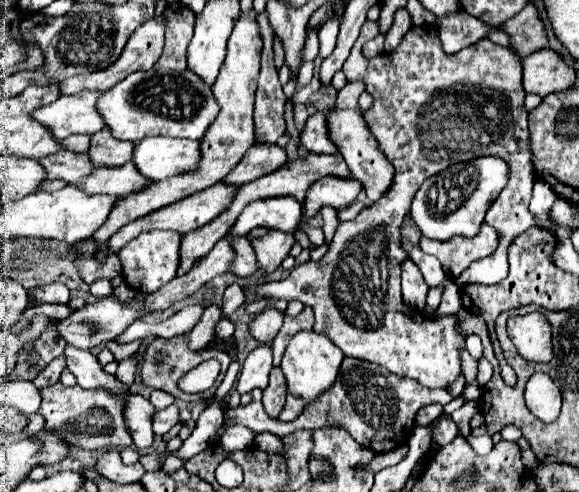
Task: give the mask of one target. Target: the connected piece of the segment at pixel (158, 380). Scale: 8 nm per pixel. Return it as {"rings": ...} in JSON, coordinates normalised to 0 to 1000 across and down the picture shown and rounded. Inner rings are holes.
{"rings":[[[323,679],[306,683],[306,687],[295,687],[295,691],[271,687],[271,691],[250,711],[250,728],[247,728],[247,776],[250,776],[254,785],[261,785],[261,789],[285,793],[285,797],[299,801],[302,809],[313,809],[313,813],[323,813],[323,817],[347,817],[347,813],[354,813],[354,809],[371,805],[371,793],[378,789],[382,772],[389,768],[389,756],[392,756],[392,744],[396,744],[399,732],[396,732],[396,724],[392,724],[389,715],[378,715],[378,711],[344,711],[344,715],[333,715],[333,711],[323,707],[323,699],[326,699],[326,683],[323,683]],[[278,724],[285,724],[285,732],[282,732],[282,740],[271,740]],[[364,728],[378,732],[378,740],[382,740],[382,756],[378,756],[375,776],[371,776],[364,789],[358,789],[354,797],[344,797],[344,801],[320,801],[316,793],[309,793],[306,776],[309,776],[326,752],[333,752],[337,744],[344,744],[351,732],[364,732]]]}

